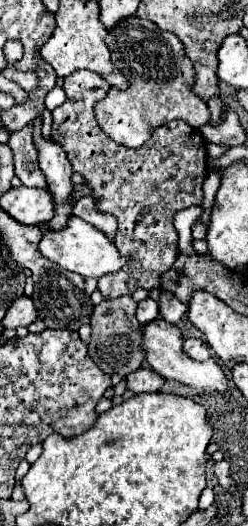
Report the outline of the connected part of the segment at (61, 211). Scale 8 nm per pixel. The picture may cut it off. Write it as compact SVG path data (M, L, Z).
M35 135L33 143L39 151L39 167L47 179L47 189L55 199L55 217L49 223L45 223L45 229L47 231L65 229L67 221L73 217L73 201L75 201L71 163L67 161L67 155L61 149L61 145L47 141L41 135Z

